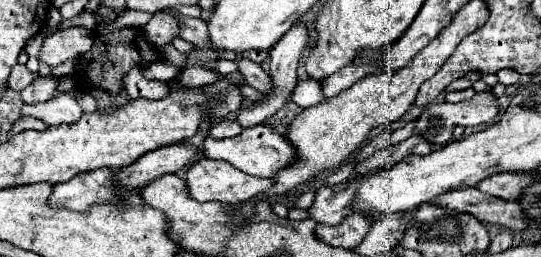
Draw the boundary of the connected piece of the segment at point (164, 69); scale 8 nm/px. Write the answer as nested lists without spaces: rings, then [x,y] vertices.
[[[165,62],[150,64],[141,70],[142,75],[148,80],[171,82],[175,80],[180,69]]]

